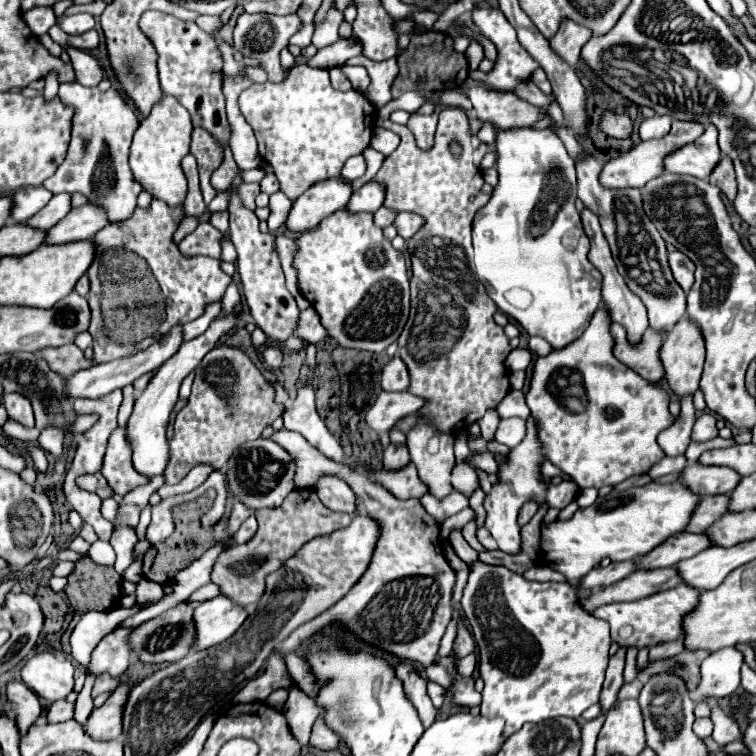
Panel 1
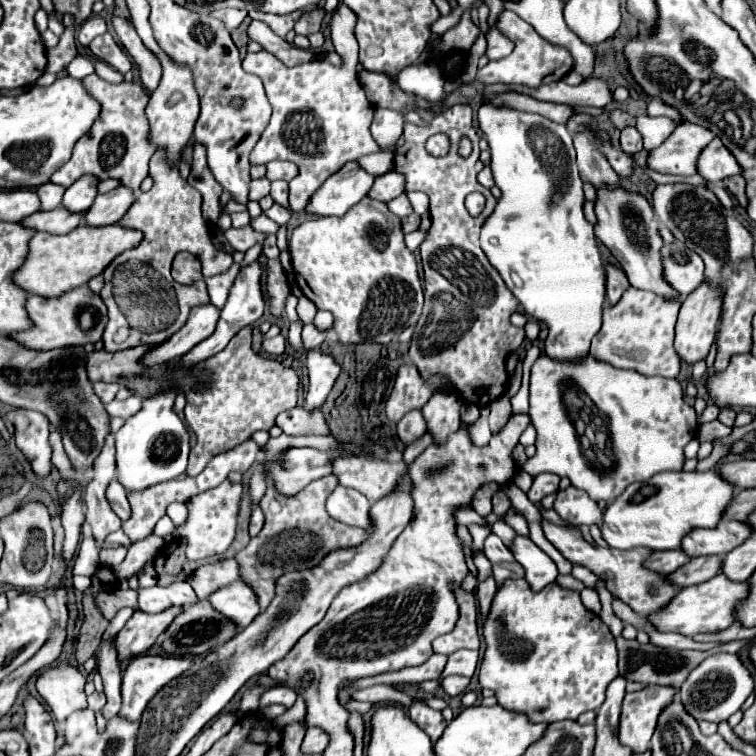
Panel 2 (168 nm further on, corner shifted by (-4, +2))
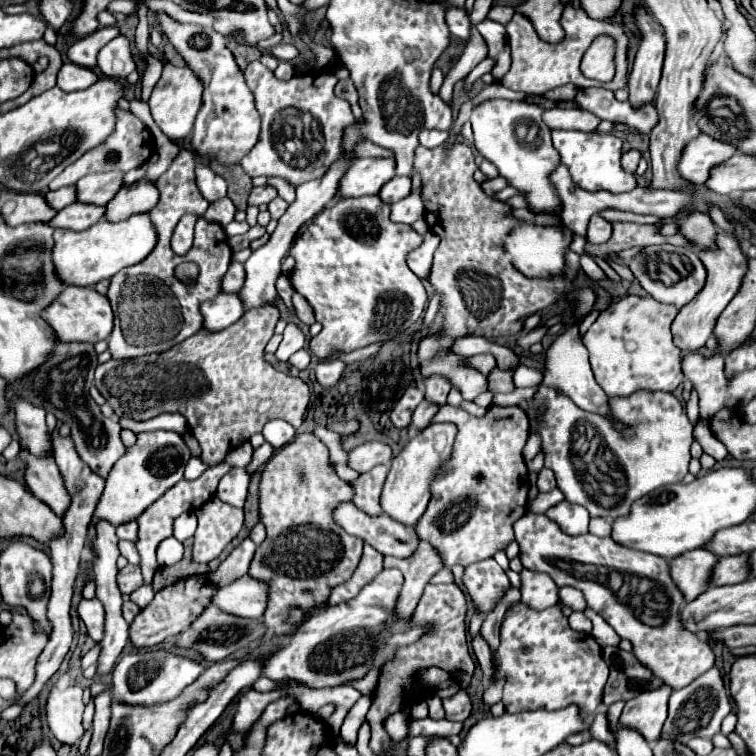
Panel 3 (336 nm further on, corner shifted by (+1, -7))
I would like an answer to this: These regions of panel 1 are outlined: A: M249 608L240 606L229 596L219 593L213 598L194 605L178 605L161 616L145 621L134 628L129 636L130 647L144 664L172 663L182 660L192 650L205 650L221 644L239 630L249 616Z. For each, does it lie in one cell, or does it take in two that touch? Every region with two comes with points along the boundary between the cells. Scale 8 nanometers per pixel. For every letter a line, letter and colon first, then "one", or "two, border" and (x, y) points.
A: two, border (195, 606), (192, 613), (193, 649)

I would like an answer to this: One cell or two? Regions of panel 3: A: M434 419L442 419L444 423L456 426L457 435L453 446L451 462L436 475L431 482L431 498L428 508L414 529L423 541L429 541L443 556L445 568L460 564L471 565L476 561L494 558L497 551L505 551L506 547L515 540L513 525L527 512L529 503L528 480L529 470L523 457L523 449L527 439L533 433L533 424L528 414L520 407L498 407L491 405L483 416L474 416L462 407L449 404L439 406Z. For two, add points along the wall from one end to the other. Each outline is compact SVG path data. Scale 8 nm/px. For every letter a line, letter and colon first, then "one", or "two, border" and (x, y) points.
A: one

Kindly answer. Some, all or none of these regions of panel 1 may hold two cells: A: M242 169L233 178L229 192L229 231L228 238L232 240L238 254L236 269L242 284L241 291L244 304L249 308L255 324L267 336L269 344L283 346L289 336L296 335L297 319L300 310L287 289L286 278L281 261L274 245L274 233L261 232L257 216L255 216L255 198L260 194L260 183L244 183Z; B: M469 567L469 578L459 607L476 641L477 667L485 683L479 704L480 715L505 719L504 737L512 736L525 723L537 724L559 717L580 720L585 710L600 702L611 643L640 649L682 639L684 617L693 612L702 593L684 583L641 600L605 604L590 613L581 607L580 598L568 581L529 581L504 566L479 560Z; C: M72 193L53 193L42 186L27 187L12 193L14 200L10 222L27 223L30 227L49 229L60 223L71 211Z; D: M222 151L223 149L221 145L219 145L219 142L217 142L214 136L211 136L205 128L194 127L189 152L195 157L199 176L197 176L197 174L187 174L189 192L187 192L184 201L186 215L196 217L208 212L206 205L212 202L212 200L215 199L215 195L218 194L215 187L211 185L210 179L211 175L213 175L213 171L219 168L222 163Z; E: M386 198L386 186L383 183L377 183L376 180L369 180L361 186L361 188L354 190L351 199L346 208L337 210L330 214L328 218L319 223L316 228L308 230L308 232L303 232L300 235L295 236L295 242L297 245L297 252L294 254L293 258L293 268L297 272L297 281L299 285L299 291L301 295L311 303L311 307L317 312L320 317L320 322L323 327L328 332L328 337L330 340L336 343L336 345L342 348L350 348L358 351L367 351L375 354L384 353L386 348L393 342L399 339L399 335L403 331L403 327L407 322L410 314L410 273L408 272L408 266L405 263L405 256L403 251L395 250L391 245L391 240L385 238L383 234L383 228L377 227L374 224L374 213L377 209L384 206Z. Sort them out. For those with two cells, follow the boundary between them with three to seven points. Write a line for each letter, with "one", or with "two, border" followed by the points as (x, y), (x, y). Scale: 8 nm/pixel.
A: two, border (244, 183), (237, 188), (237, 194), (241, 201), (253, 211)
B: two, border (591, 613), (608, 624), (612, 641)
C: two, border (53, 195), (40, 209), (26, 222)
D: two, border (199, 176), (199, 188), (202, 199), (206, 204)
E: two, border (345, 208), (350, 211), (368, 211), (373, 213)

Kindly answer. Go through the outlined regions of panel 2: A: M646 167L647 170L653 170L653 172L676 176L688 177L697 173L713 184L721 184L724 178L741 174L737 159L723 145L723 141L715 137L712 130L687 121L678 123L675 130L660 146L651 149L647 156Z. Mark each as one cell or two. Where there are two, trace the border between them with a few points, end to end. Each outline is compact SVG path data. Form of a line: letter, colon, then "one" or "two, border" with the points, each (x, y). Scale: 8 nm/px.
A: two, border (716, 137), (697, 155), (695, 162), (697, 172)

